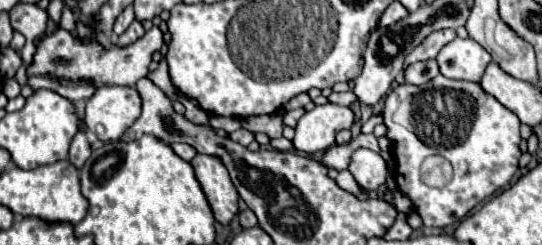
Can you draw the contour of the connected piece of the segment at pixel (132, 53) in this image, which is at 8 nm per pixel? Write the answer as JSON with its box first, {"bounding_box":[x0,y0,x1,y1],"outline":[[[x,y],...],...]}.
{"bounding_box":[28,27,162,87],"outline":[[[152,27],[146,31],[144,37],[140,37],[134,45],[128,45],[126,49],[102,49],[98,43],[82,45],[82,41],[74,39],[68,31],[58,29],[54,35],[46,37],[34,55],[34,63],[28,69],[28,75],[52,75],[52,77],[66,77],[66,79],[92,79],[94,85],[126,85],[134,87],[142,77],[148,75],[148,65],[152,61],[152,55],[162,49],[162,31],[158,27]]]}

